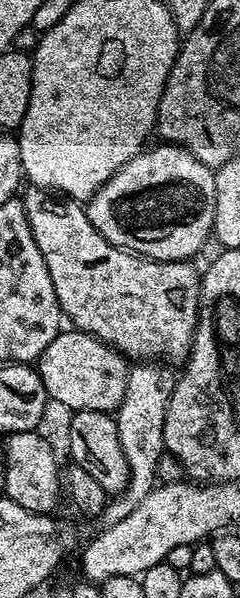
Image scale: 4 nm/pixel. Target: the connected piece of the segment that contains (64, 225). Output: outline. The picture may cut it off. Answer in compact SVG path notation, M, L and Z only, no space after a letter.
M31 186L28 189L21 196L23 209L33 230L33 242L37 242L37 250L41 250L45 266L49 266L49 278L53 278L53 290L57 290L60 313L66 319L68 316L78 331L88 332L111 345L128 361L151 362L156 358L186 361L199 317L201 273L193 264L186 260L149 260L126 248L117 248L96 230L93 222L89 222L87 209L80 201L46 188Z

